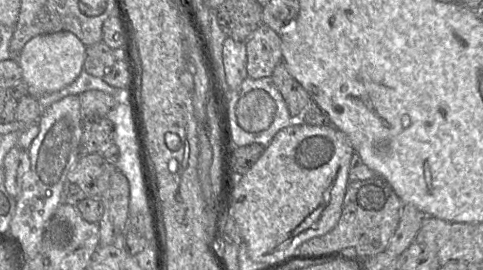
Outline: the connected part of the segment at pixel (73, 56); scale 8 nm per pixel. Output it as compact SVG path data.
M69 31L37 35L31 38L17 57L17 62L22 71L22 80L27 83L29 94L39 96L45 93L57 92L74 82L84 69L86 47L76 35Z

